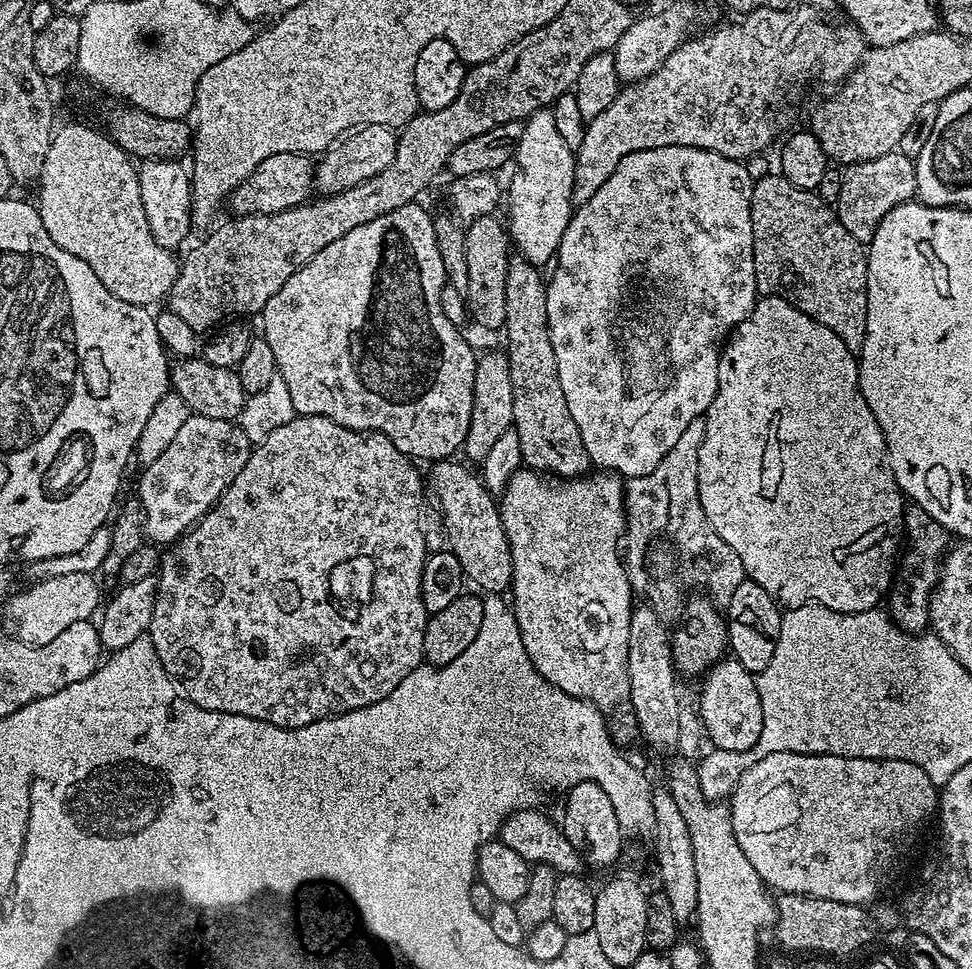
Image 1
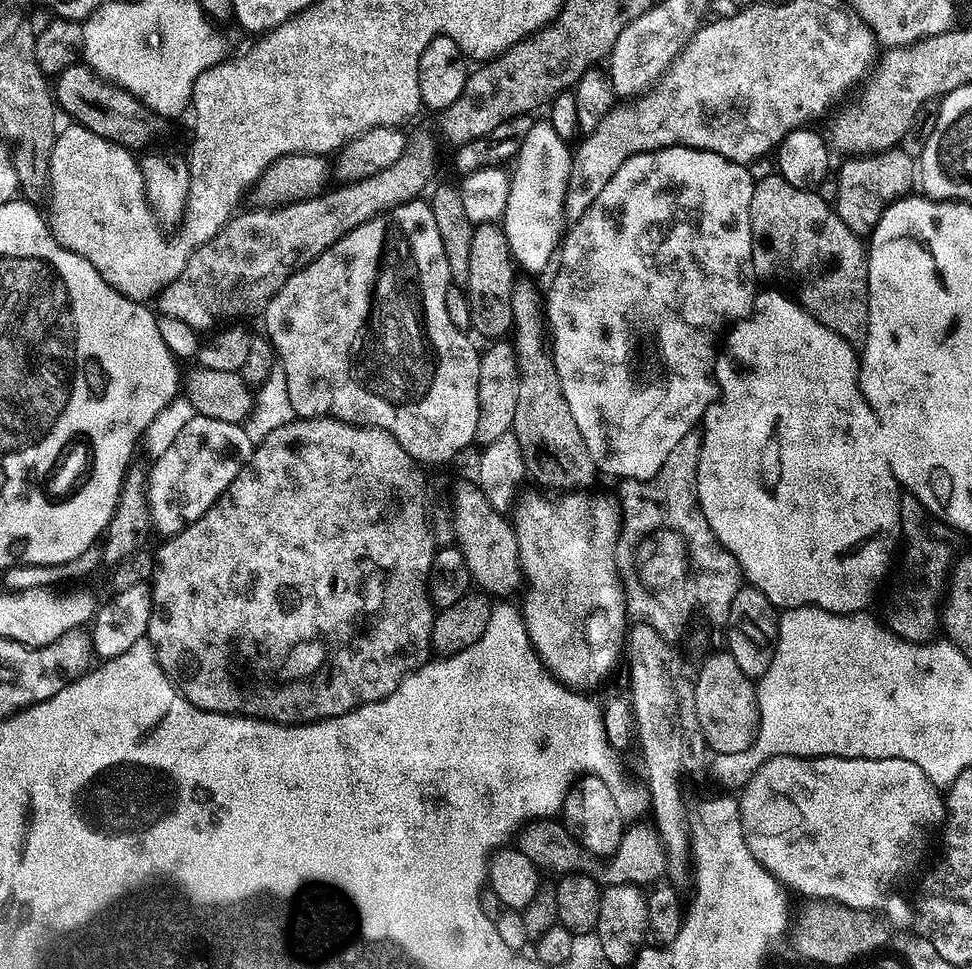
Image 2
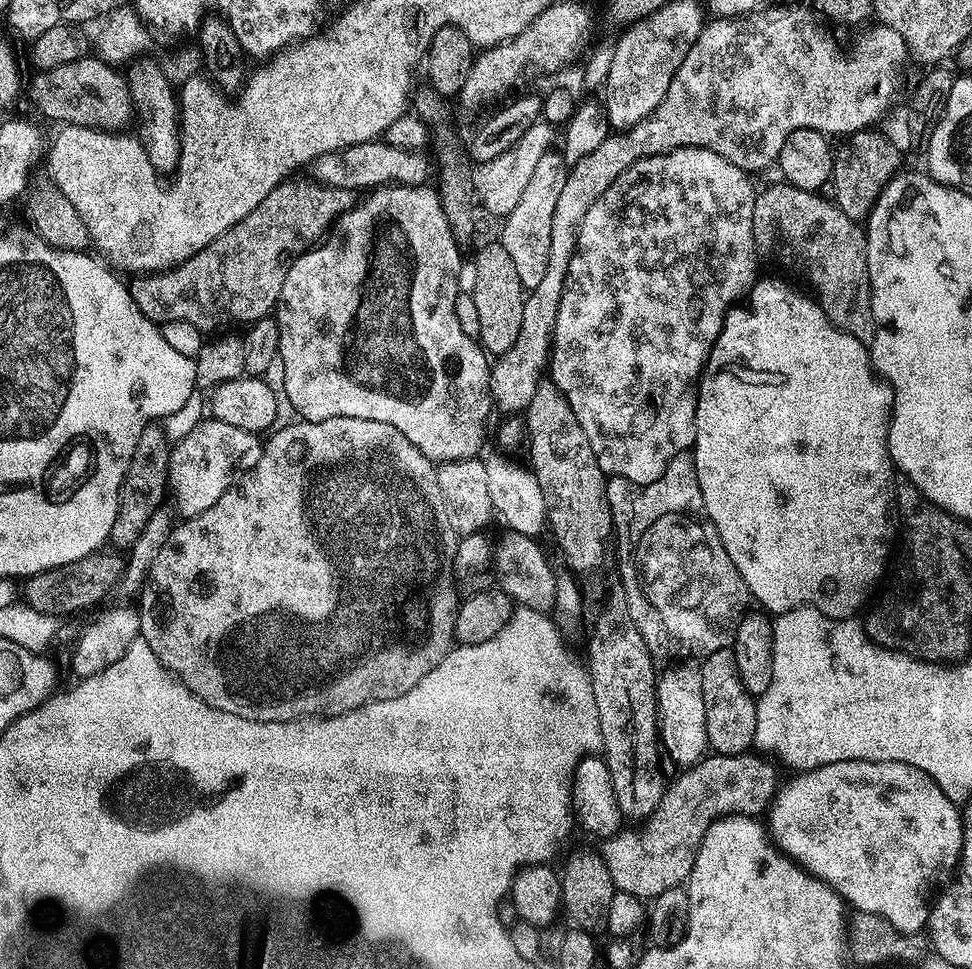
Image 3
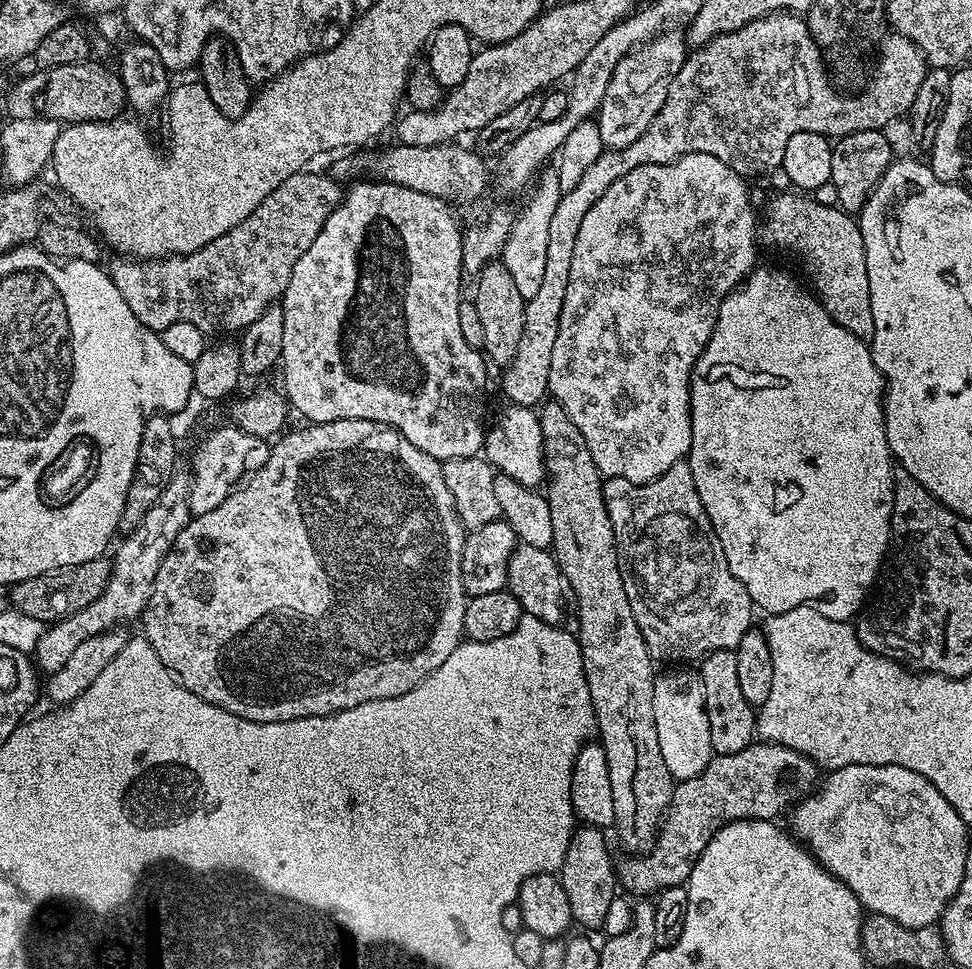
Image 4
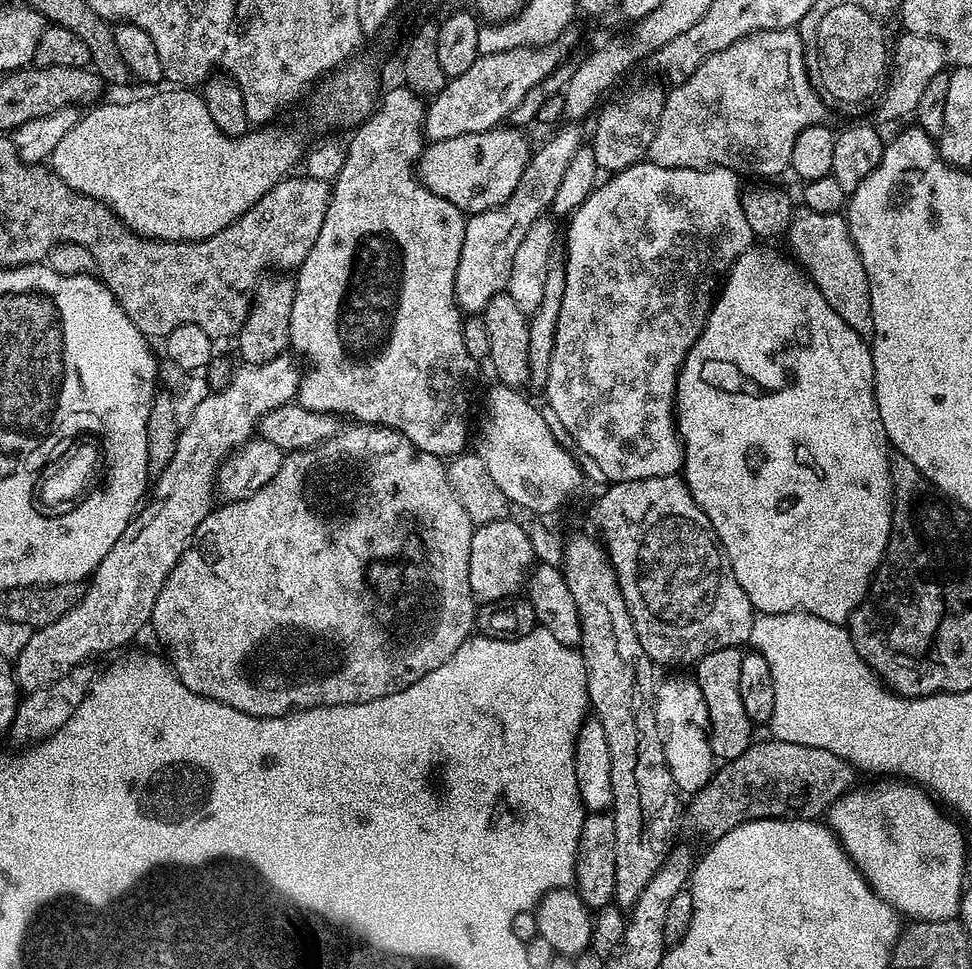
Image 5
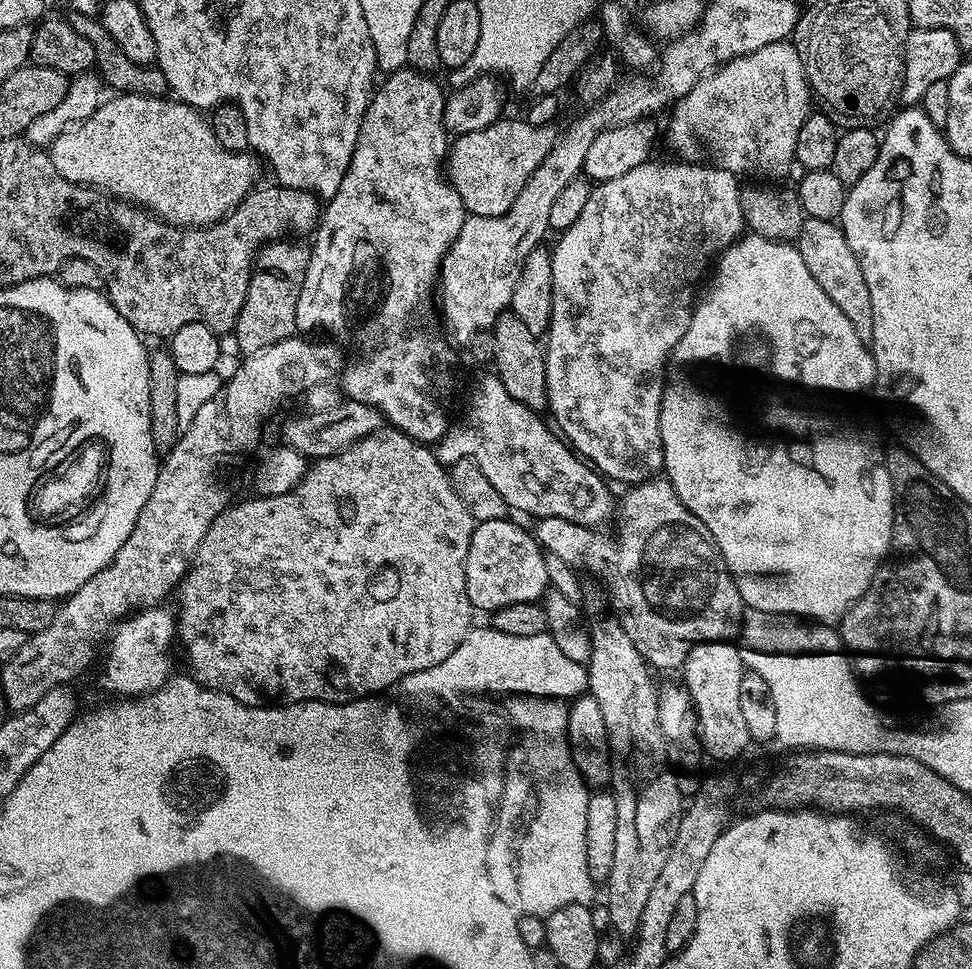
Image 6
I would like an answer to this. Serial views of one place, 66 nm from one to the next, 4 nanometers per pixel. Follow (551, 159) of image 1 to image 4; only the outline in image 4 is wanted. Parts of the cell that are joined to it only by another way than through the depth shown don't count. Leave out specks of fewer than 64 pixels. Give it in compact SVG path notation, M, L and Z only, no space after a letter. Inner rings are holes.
M556 166L550 167L545 167L539 173L538 179L535 181L536 189L533 190L528 205L522 210L519 209L502 251L502 262L510 270L510 276L514 278L514 283L518 286L518 294L522 294L524 301L534 298L534 294L540 289L542 277L546 271L550 221L552 221L554 210L558 207L562 195L560 169Z

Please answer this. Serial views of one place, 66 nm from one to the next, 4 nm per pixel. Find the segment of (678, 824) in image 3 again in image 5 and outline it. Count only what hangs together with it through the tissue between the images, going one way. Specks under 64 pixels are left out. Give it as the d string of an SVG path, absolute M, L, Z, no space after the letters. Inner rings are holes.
M757 739L738 758L721 763L708 784L691 793L688 816L694 831L713 841L747 820L816 820L857 783L857 769L828 750L767 739Z

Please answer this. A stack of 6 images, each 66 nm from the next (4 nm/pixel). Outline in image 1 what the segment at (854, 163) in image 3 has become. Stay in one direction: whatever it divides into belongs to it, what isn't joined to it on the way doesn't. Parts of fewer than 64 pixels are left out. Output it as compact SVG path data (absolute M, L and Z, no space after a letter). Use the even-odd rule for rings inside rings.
M897 150L866 162L847 165L842 172L842 194L838 194L834 211L842 226L854 234L856 241L867 246L872 243L882 218L886 218L890 210L909 203L915 196L915 163Z

